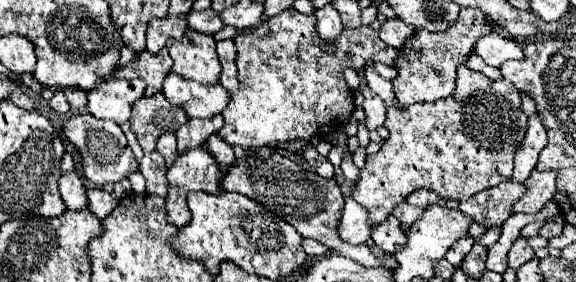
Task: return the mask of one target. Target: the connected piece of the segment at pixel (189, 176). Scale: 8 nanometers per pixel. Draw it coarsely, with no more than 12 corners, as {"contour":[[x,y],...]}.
{"contour":[[205,149],[167,169],[167,221],[191,221],[189,191],[219,193],[225,169]]}

